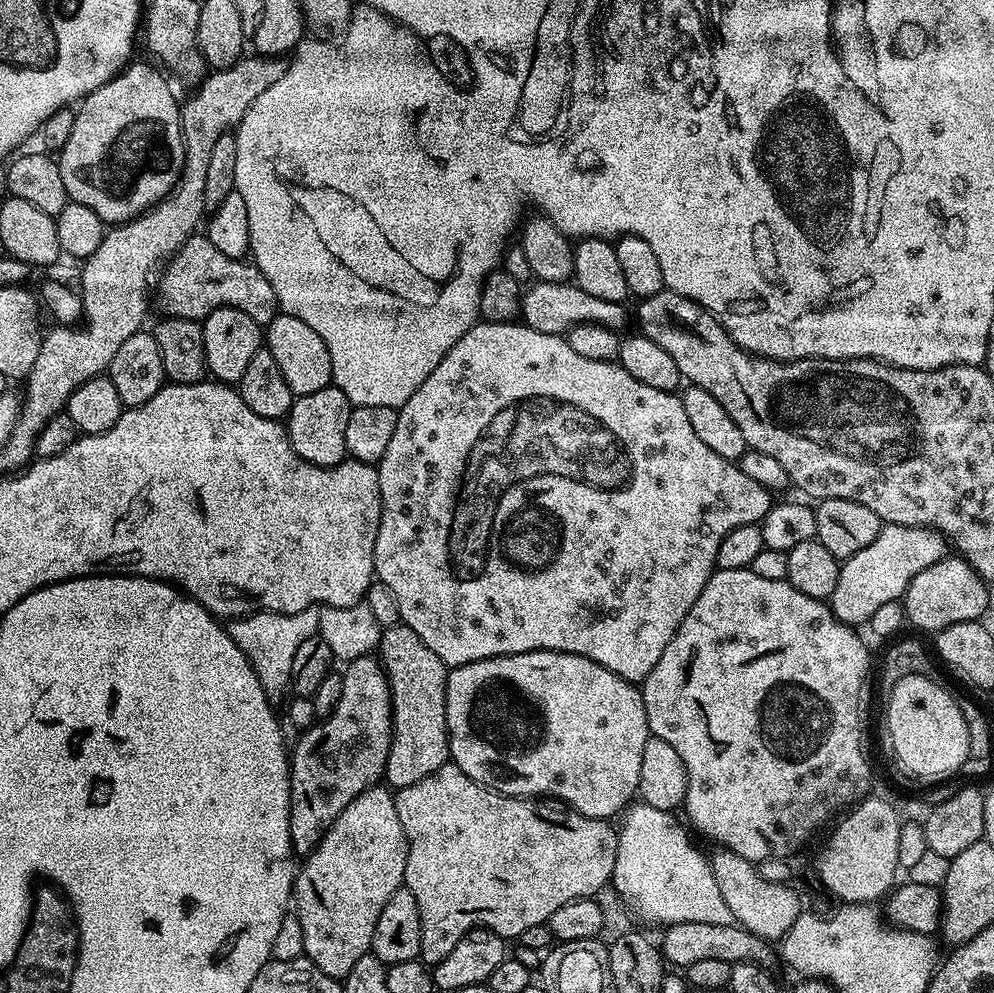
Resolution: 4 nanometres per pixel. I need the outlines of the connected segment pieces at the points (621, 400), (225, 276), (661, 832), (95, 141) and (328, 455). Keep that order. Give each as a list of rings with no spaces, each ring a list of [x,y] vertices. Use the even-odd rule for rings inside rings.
[[[477,322],[472,325],[470,331],[462,334],[462,338],[458,338],[458,342],[444,355],[442,362],[434,366],[426,382],[422,382],[422,386],[418,386],[418,390],[414,390],[412,397],[398,410],[398,426],[394,426],[390,446],[386,446],[386,454],[382,454],[378,462],[378,471],[380,473],[382,514],[378,526],[378,538],[374,542],[375,575],[379,583],[386,585],[394,594],[403,624],[410,630],[414,630],[414,634],[418,634],[418,638],[422,638],[422,642],[426,642],[426,646],[430,646],[430,650],[434,650],[434,654],[438,654],[438,658],[442,658],[444,664],[449,666],[469,664],[486,658],[509,656],[519,652],[569,652],[590,658],[598,662],[598,666],[606,666],[606,670],[618,674],[623,680],[629,682],[644,681],[650,674],[650,670],[654,670],[658,658],[662,658],[662,650],[666,650],[678,626],[686,618],[694,602],[698,602],[698,594],[702,594],[706,582],[712,577],[716,568],[718,546],[722,546],[722,538],[726,538],[730,530],[743,524],[759,524],[774,503],[773,493],[767,488],[758,486],[754,478],[746,478],[746,474],[742,474],[739,463],[726,458],[718,458],[718,454],[714,454],[710,446],[705,446],[698,439],[698,434],[694,434],[694,426],[690,426],[690,418],[686,418],[686,410],[676,392],[654,390],[654,386],[645,386],[642,382],[638,382],[638,378],[626,374],[626,370],[619,362],[586,358],[583,354],[575,352],[563,335],[542,334],[538,330],[529,328],[523,322],[511,324]]]
[[[204,234],[192,235],[172,255],[159,277],[159,292],[165,313],[178,318],[203,321],[214,310],[233,308],[250,314],[250,318],[261,326],[267,326],[278,315],[274,286],[270,286],[255,263],[226,258],[226,254],[222,254]]]
[[[643,802],[633,803],[623,813],[624,825],[618,828],[611,887],[616,887],[617,894],[628,903],[629,910],[646,922],[733,923],[735,916],[730,906],[726,906],[718,882],[714,882],[709,857],[696,849],[688,837],[689,829],[680,825],[678,817],[676,812],[654,810],[654,806]]]
[[[129,63],[120,69],[115,78],[98,86],[98,90],[79,101],[74,130],[70,133],[64,149],[58,153],[62,182],[66,185],[69,201],[90,206],[90,210],[94,210],[94,214],[98,214],[98,218],[102,218],[108,226],[122,224],[171,196],[173,188],[180,180],[180,171],[184,169],[184,138],[180,130],[181,105],[178,100],[176,104],[171,86],[164,81],[165,73],[159,67],[156,68],[151,68],[148,64]],[[139,120],[153,120],[164,131],[164,136],[120,136],[120,131],[127,124],[136,124]]]
[[[335,386],[318,390],[293,399],[292,409],[286,417],[286,431],[292,449],[306,462],[323,468],[333,468],[348,456],[346,450],[346,422],[350,422],[353,405],[349,404],[346,394]]]

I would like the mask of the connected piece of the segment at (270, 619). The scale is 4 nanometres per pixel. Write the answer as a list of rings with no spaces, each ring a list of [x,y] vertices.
[[[316,606],[294,613],[256,610],[227,621],[230,638],[234,638],[242,654],[246,654],[250,666],[254,666],[254,674],[258,674],[258,682],[262,682],[262,690],[266,690],[270,698],[277,698],[276,696],[282,695],[284,691],[289,691],[294,656],[300,643],[317,635],[319,612],[320,608]]]

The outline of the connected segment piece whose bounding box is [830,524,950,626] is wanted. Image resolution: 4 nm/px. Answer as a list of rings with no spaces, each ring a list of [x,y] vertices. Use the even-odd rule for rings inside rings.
[[[884,524],[874,542],[841,563],[838,584],[834,586],[834,594],[830,598],[832,612],[844,624],[867,625],[878,606],[891,600],[900,600],[910,582],[922,570],[926,570],[926,566],[934,566],[934,562],[943,560],[949,552],[944,535],[932,528]]]

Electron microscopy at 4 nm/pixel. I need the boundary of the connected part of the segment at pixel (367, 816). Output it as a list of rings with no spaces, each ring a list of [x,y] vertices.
[[[370,787],[352,799],[296,873],[294,916],[296,912],[300,919],[303,955],[327,976],[346,977],[358,958],[369,955],[378,914],[404,882],[406,834],[398,822],[395,795],[380,787]]]

